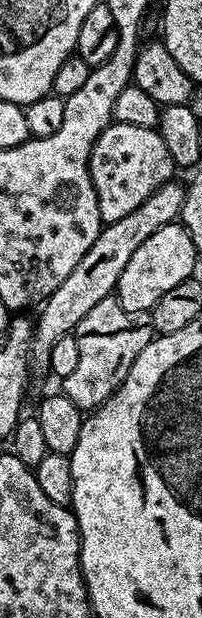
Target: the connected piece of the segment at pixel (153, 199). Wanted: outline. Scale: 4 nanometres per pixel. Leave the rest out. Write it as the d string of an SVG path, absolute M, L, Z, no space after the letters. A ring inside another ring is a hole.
M170 179L163 183L153 194L131 215L123 215L123 219L115 219L115 223L105 225L100 235L91 243L91 251L79 259L75 271L59 283L59 287L40 306L39 319L36 318L33 337L30 341L30 372L34 375L49 373L49 360L51 347L55 347L55 339L63 339L63 335L73 333L77 324L95 307L95 303L103 303L103 299L114 296L119 275L123 275L123 267L127 267L131 255L141 246L146 239L151 239L159 227L174 224L181 216L181 208L185 202L186 186L180 185L177 179Z

